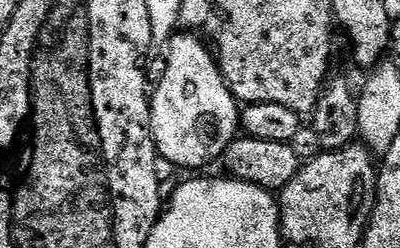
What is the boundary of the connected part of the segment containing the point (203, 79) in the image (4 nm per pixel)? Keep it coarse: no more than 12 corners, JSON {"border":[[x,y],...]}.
{"border":[[196,33],[167,43],[149,103],[158,155],[197,172],[241,130]]}

